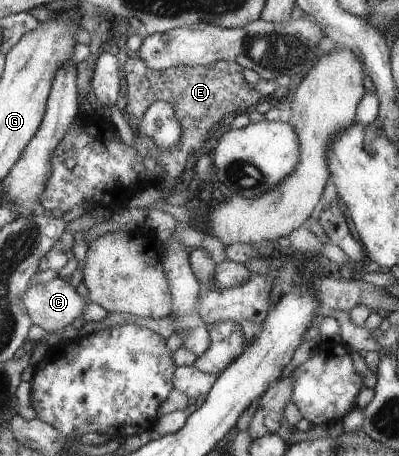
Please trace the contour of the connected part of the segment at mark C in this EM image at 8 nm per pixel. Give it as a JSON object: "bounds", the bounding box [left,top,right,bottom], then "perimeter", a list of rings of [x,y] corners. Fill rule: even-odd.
{"bounds":[23,277,87,335],"perimeter":[[[62,277],[30,284],[23,301],[33,324],[54,335],[70,327],[87,305],[76,288]]]}

